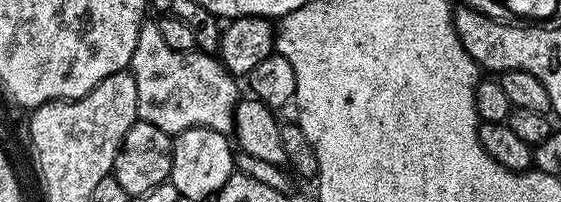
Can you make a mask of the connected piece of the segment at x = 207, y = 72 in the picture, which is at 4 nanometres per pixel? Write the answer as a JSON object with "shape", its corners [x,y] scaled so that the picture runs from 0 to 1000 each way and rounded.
{"shape":[[[260,104],[239,223],[232,317],[239,421],[246,421],[244,574],[267,619],[282,619],[308,678],[340,629],[365,629],[383,649],[412,653],[421,584],[422,396],[408,371],[390,287],[355,243],[312,252],[289,203],[285,119]]]}

